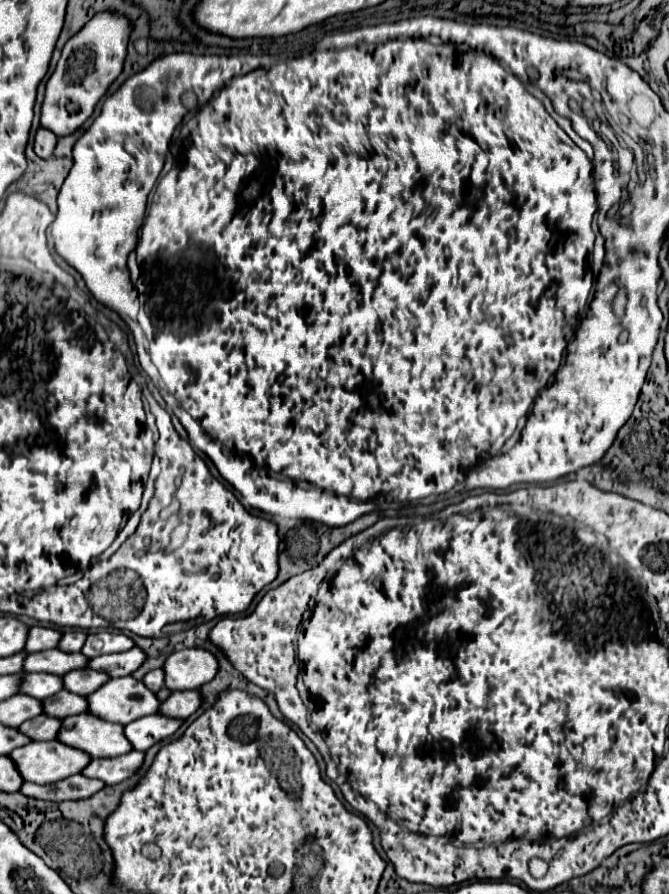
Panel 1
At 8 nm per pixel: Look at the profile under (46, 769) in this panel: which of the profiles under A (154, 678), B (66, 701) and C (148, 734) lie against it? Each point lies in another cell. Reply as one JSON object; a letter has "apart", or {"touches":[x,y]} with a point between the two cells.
{"A":"apart","B":"apart","C":"apart"}

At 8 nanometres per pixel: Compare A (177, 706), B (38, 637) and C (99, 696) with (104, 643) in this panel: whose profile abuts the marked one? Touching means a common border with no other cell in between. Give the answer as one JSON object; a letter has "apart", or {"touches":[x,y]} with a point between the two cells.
{"A":"apart","B":"apart","C":"apart"}

